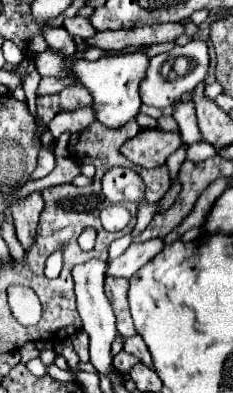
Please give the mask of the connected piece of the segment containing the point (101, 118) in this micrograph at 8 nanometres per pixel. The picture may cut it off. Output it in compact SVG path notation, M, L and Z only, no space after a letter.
M44 26L44 36L46 42L50 44L50 48L62 52L62 56L66 60L72 62L72 72L78 76L78 80L88 88L88 92L92 94L92 110L94 116L100 124L104 124L106 128L120 128L124 126L128 120L132 120L138 110L140 110L140 96L138 96L138 84L146 72L148 66L148 58L144 54L122 54L122 56L110 56L110 58L100 58L100 60L84 60L76 54L76 42L72 38L72 34L68 34L64 28L50 28Z

